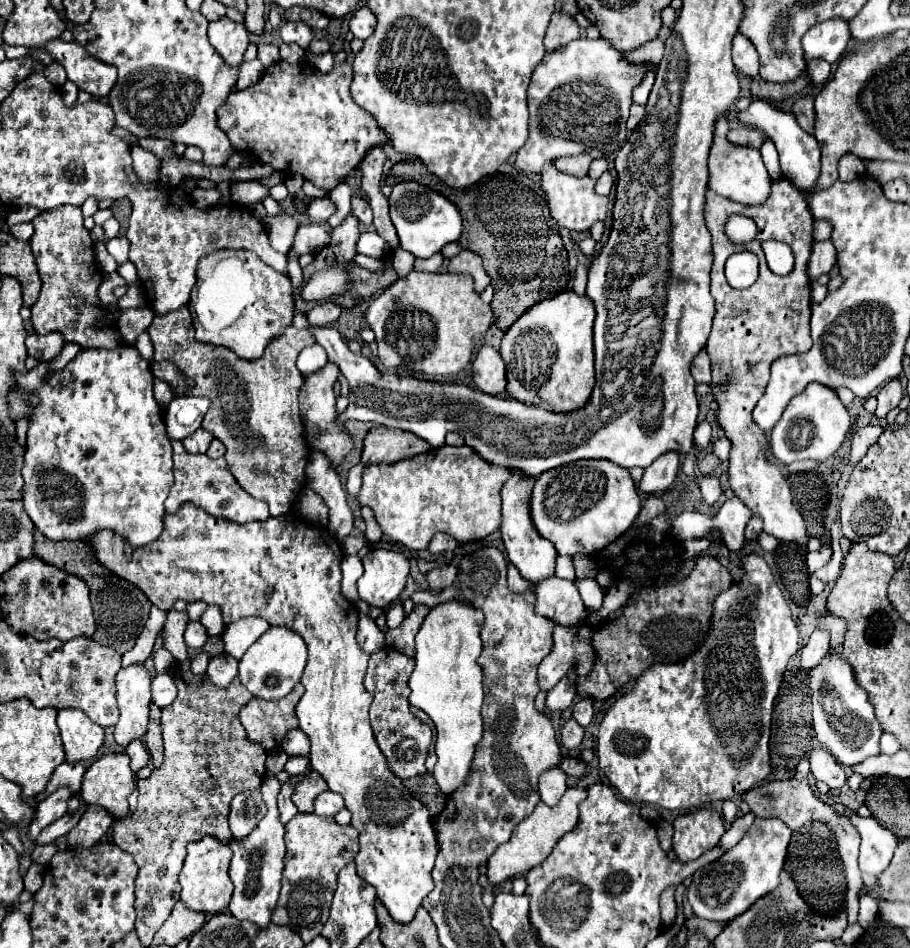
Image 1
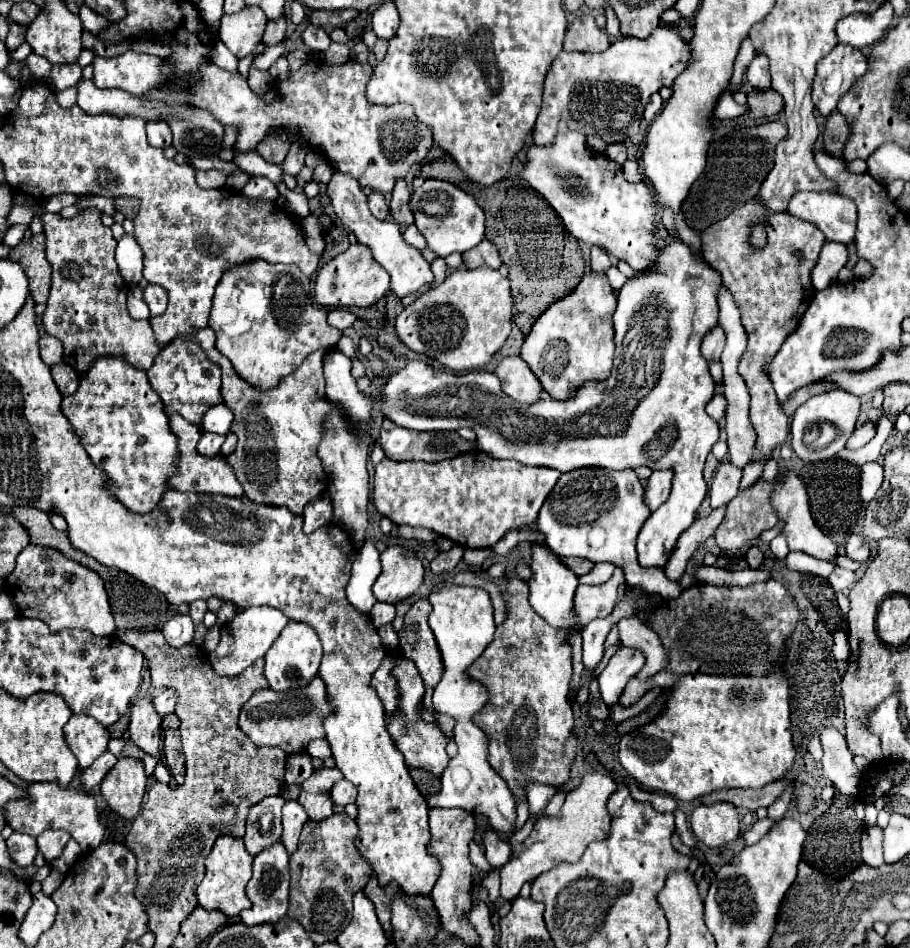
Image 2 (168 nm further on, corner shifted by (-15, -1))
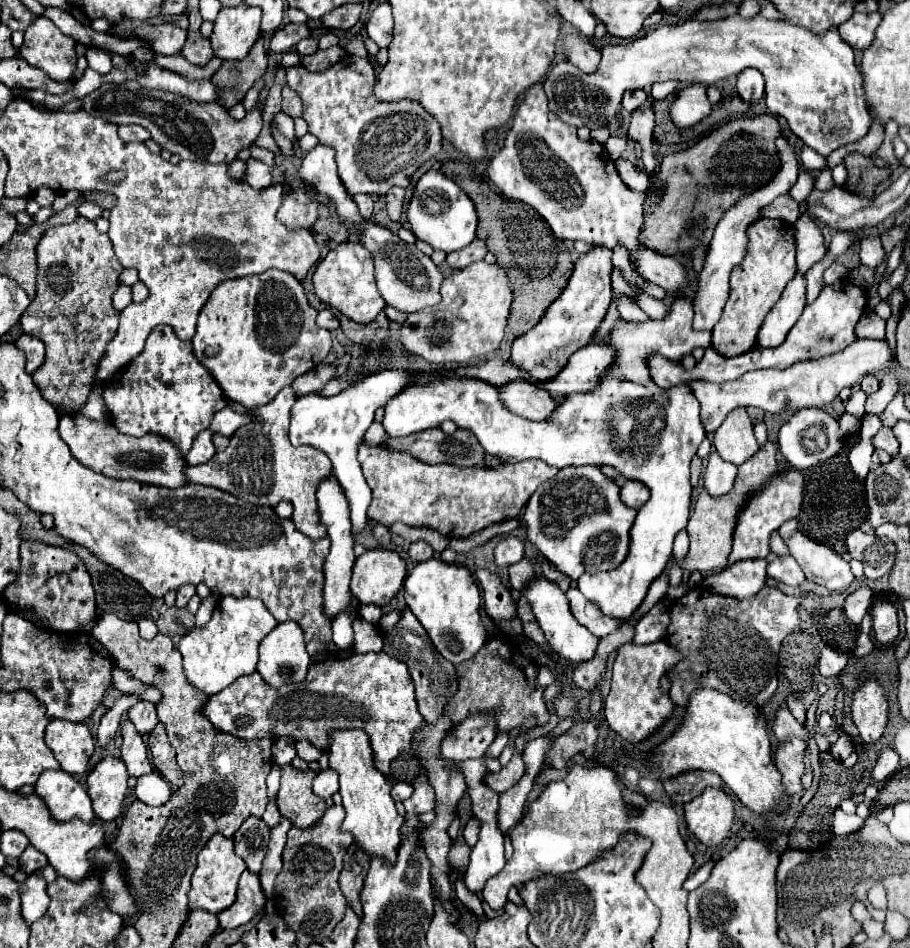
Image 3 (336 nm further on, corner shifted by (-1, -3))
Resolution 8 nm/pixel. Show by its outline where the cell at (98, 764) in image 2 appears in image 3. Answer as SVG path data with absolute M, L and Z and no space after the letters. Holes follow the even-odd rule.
M122 694L116 702L114 702L114 706L102 716L102 720L100 720L100 726L98 726L98 746L106 746L112 738L114 738L114 734L116 734L116 730L118 730L118 726L120 726L120 720L122 720L122 716L128 712L128 708L132 708L136 702L140 702L142 698L140 696L136 696L136 694Z

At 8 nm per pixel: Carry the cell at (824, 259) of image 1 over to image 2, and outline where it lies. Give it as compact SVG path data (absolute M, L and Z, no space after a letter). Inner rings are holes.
M824 244L820 252L820 262L812 272L812 284L816 290L826 290L828 286L836 284L838 270L846 266L846 246L844 244Z

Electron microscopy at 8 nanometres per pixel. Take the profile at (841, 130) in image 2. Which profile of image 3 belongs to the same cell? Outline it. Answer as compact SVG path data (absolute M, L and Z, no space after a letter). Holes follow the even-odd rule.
M858 152L848 154L844 158L844 164L848 168L848 178L842 188L868 200L874 198L877 186L891 174L891 170L875 166L868 156L862 156Z

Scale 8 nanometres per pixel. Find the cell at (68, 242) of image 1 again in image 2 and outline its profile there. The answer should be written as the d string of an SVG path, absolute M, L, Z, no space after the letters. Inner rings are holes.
M86 210L76 218L62 218L60 214L44 212L40 220L46 234L46 256L52 264L52 290L48 298L48 308L42 316L42 324L50 336L56 336L64 344L64 362L82 372L88 370L90 362L100 354L124 354L128 362L148 370L156 356L162 352L162 346L156 342L150 322L134 320L126 310L128 284L124 284L118 272L118 264L114 260L116 240L112 236L112 230L102 226L100 210Z

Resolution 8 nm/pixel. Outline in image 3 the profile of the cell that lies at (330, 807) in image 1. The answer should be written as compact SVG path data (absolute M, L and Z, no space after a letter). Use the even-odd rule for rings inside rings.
M332 768L318 772L318 776L314 778L314 786L312 788L314 788L316 796L320 796L324 800L330 800L330 796L334 792L338 792L338 774Z

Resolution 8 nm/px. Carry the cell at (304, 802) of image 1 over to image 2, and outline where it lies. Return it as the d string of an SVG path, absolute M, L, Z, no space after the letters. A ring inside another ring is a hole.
M322 768L316 770L308 780L302 782L302 790L298 796L298 802L308 812L310 820L324 820L334 814L334 802L330 798L332 786L342 780L344 776L336 768Z

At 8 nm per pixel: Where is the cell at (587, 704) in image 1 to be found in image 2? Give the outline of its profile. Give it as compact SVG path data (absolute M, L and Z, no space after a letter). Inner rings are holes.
M620 648L608 662L608 666L596 676L602 700L606 706L614 706L620 698L620 690L624 690L626 682L640 672L644 666L644 656L640 650L634 648Z

